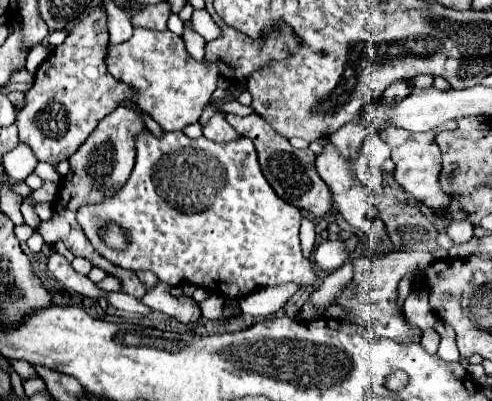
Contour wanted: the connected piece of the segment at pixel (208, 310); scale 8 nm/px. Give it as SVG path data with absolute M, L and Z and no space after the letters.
M210 295L208 299L204 299L204 319L216 321L216 317L220 317L220 313L222 313L222 297Z

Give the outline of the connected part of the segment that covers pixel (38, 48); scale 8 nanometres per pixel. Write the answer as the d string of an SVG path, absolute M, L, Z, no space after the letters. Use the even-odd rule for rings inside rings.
M34 45L32 51L30 51L30 57L28 57L26 69L28 69L30 73L34 73L34 71L42 65L42 61L44 61L48 55L50 55L50 51L48 51L44 45Z

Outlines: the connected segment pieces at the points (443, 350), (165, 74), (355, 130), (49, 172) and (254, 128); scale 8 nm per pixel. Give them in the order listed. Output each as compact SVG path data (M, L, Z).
M438 323L434 329L436 329L438 335L442 337L440 347L438 347L438 355L440 355L444 361L458 361L458 359L460 359L460 353L458 353L458 347L456 347L456 339L454 339L452 327L448 327L448 325L444 325L444 323Z
M134 29L128 41L108 45L104 63L112 77L136 89L134 103L165 131L182 131L186 125L196 123L220 77L216 65L194 61L184 47L184 39L168 29Z
M356 121L348 123L348 125L342 125L336 133L330 135L332 143L338 145L338 149L346 155L346 157L352 156L352 153L358 153L360 145L364 143L364 139L370 135L368 127L364 125L364 129L360 129L360 125L356 125Z
M39 162L34 173L43 180L49 180L55 183L60 188L62 176L57 172L55 166L46 162Z
M252 113L248 117L226 115L226 121L236 129L236 133L240 137L252 139L264 177L268 179L268 183L274 187L274 191L284 201L288 201L288 203L308 211L312 217L322 217L326 211L330 211L330 207L332 207L332 193L330 193L328 185L324 185L324 179L316 173L316 165L314 165L316 155L310 149L294 149L286 137L280 137L256 113Z

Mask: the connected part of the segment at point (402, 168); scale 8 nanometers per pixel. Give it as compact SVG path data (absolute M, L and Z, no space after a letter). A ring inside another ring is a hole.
M384 129L384 133L380 133L380 139L392 149L392 161L396 163L394 177L402 185L402 189L414 201L418 201L434 211L442 211L450 203L450 199L440 189L440 183L438 183L438 173L442 169L442 157L440 157L440 147L434 137L436 137L436 131L412 133L406 129Z

